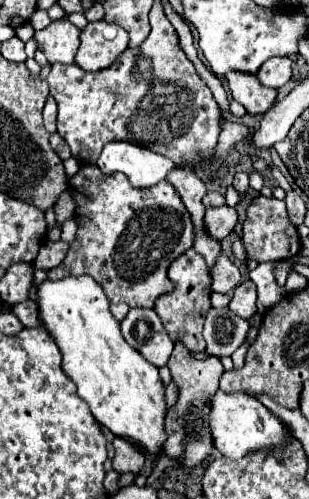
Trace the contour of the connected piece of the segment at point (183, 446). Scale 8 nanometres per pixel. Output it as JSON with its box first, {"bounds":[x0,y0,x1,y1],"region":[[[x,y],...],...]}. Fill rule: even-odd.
{"bounds":[163,340,225,474],"region":[[[181,340],[175,342],[175,350],[167,362],[173,382],[179,388],[179,398],[173,408],[167,410],[165,416],[165,434],[167,440],[163,444],[163,450],[169,458],[179,462],[179,468],[189,474],[199,464],[203,464],[209,454],[213,452],[213,436],[209,430],[209,414],[211,414],[211,396],[219,390],[219,378],[223,376],[225,368],[219,358],[207,356],[207,358],[195,358],[191,356],[191,350],[185,348]]]}

